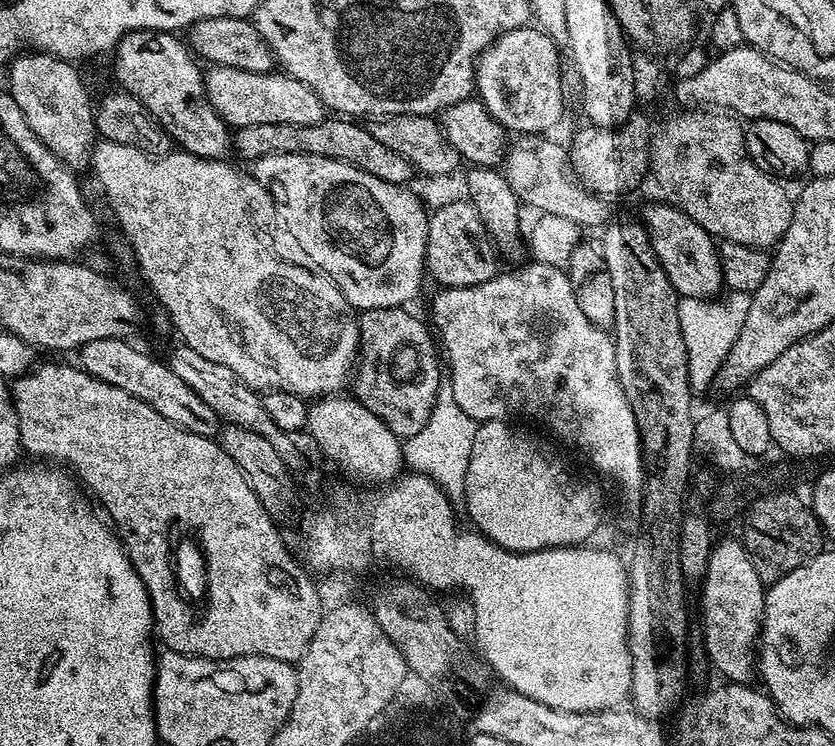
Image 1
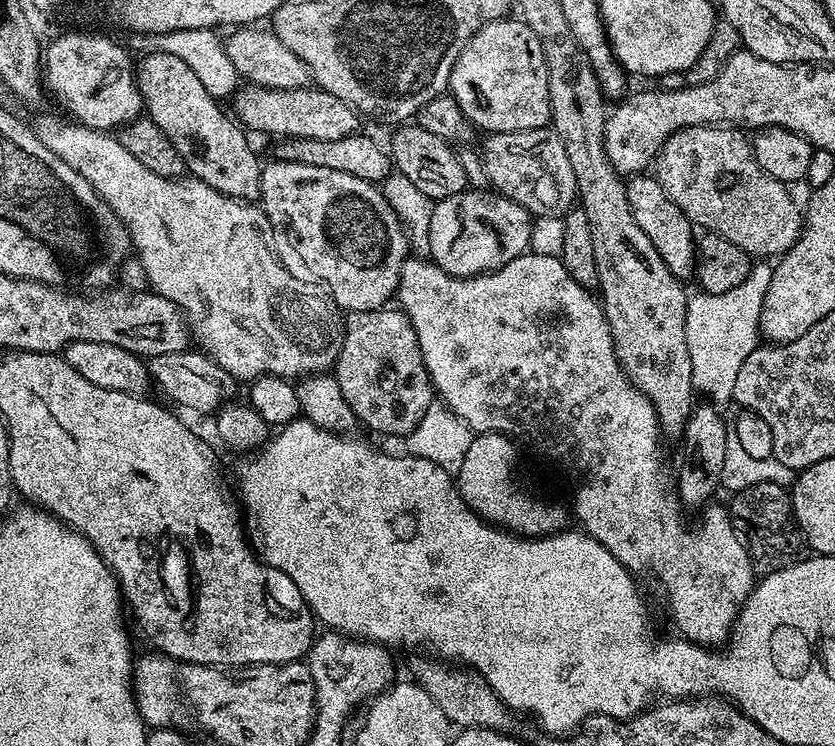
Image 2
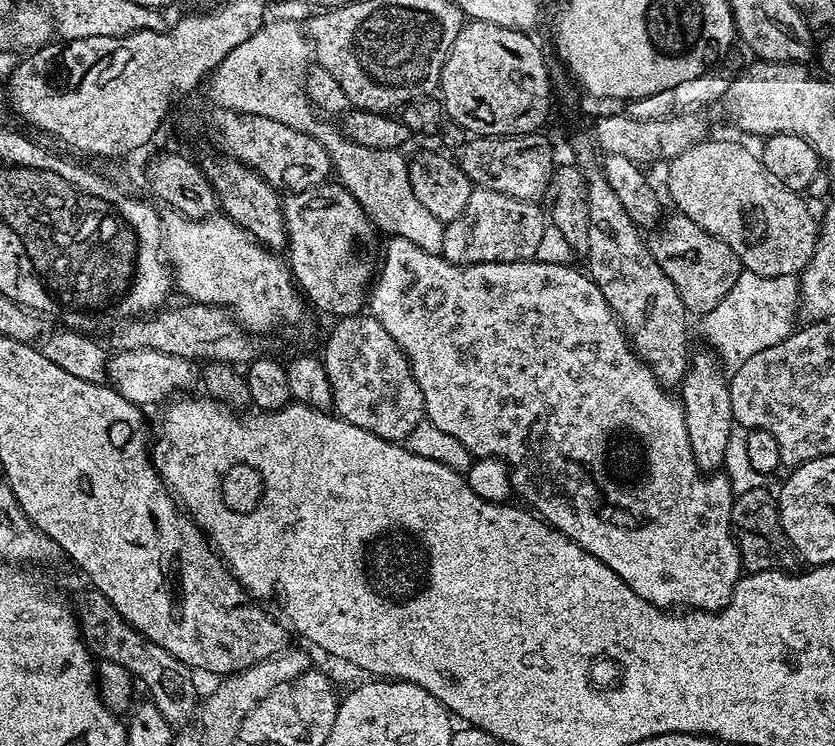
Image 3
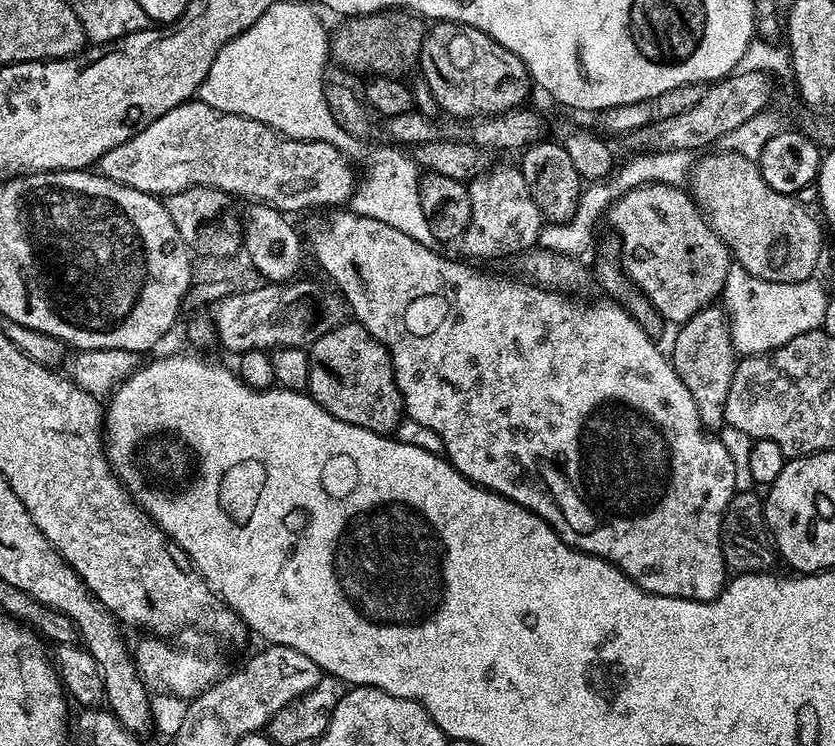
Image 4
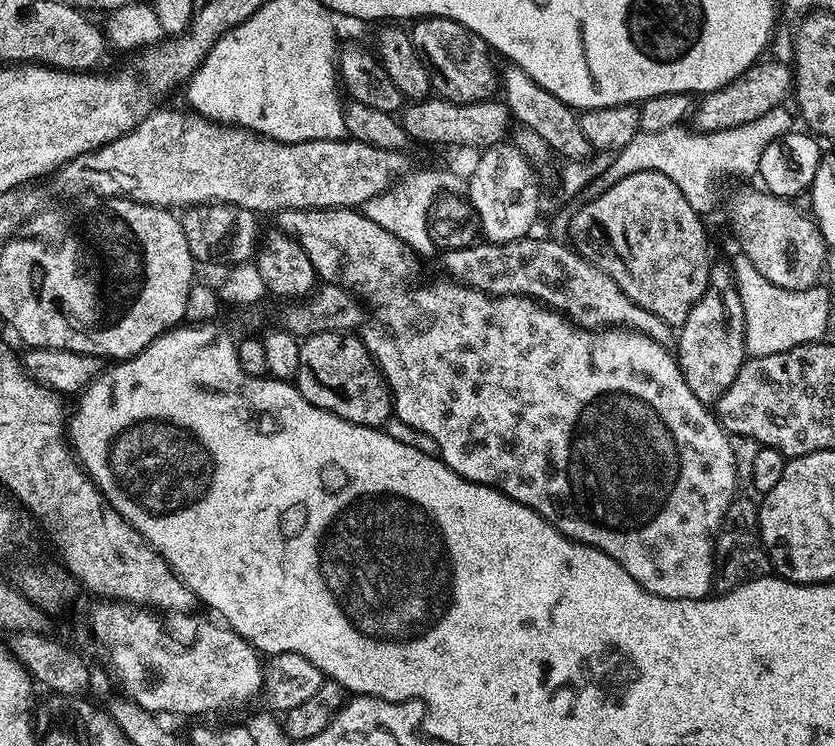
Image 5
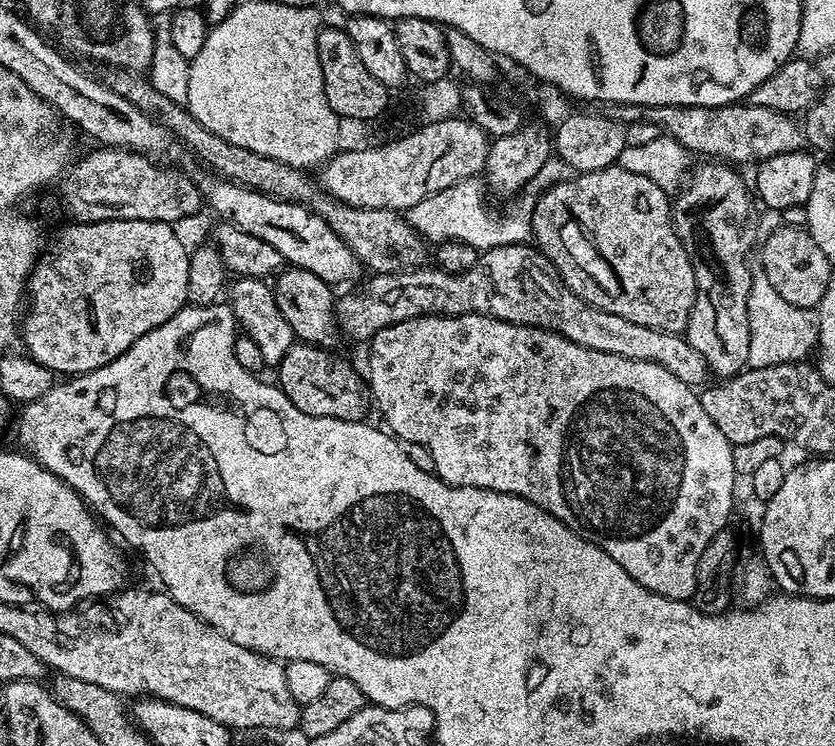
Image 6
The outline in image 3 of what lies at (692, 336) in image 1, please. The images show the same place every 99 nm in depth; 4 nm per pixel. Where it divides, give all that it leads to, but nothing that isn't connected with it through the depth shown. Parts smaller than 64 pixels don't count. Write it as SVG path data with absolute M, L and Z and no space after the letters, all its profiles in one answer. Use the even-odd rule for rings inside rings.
M744 270L741 271L738 282L734 282L734 286L730 286L730 290L723 293L712 306L713 308L700 320L700 332L708 339L707 347L729 369L735 370L742 362L746 362L746 358L756 356L770 346L778 346L778 342L787 340L792 335L794 331L792 323L796 320L796 312L798 316L802 308L800 282L796 276L763 276Z

